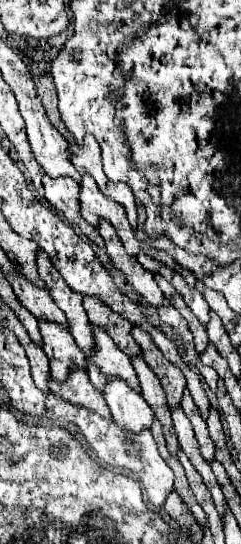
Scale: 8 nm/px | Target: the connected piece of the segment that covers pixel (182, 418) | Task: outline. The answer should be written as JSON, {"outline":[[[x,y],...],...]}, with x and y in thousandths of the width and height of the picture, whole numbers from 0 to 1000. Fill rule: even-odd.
{"outline":[[[747,744],[714,748],[714,770],[722,770],[722,789],[730,789],[730,800],[739,800],[739,811],[747,811],[755,829],[780,836],[788,851],[797,851],[797,855],[813,858],[813,866],[838,873],[846,892],[855,892],[863,903],[880,906],[880,917],[888,917],[888,928],[896,928],[913,950],[929,950],[929,910],[921,910],[921,903],[913,903],[913,895],[905,895],[905,884],[896,884],[896,877],[888,877],[863,847],[838,844],[838,836],[830,836],[830,829],[822,829],[822,811],[805,807],[805,792],[797,792],[797,785],[788,785],[788,774],[772,770],[772,763],[763,763],[763,756],[755,756]]]}

